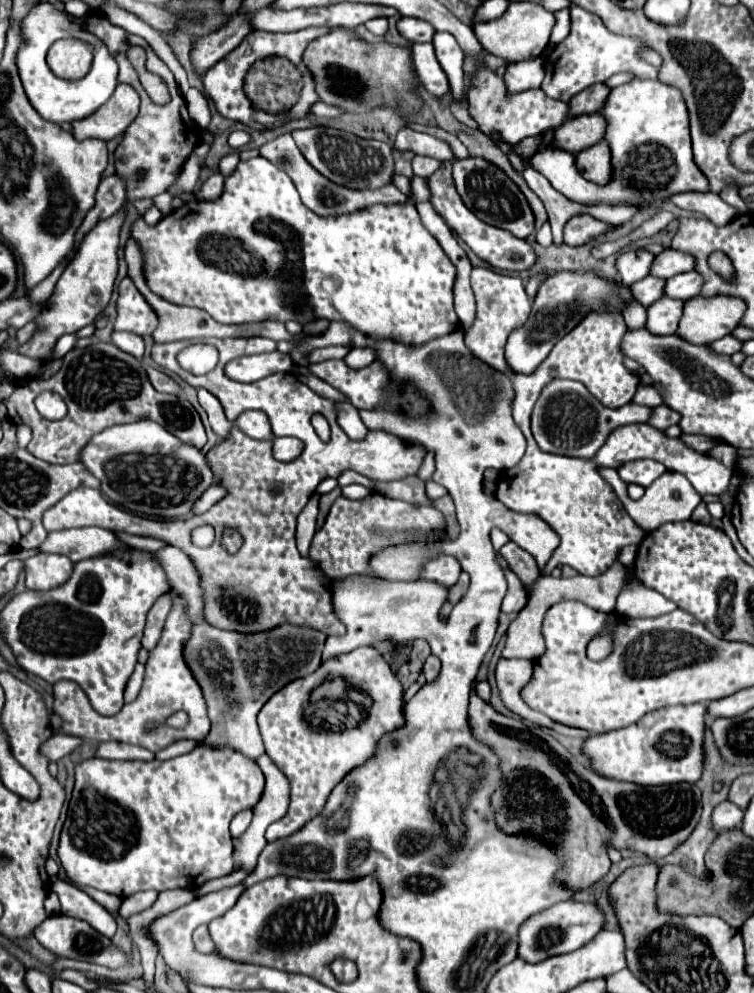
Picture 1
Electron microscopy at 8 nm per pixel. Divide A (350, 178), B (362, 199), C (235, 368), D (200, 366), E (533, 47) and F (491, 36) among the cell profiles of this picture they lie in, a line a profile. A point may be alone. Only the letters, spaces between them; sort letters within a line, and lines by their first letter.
A
B
C
D
E F

